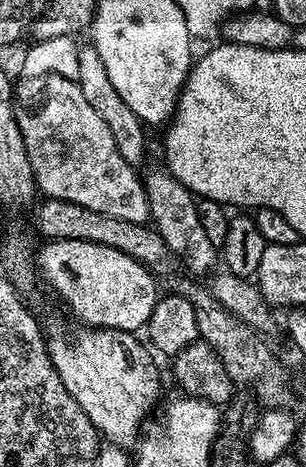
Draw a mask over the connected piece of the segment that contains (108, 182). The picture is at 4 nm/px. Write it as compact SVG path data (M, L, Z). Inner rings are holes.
M45 74L39 81L32 91L32 103L16 112L39 194L89 207L106 217L147 224L148 195L141 176L118 153L106 121L98 117L94 105L87 103L79 82L56 74Z

